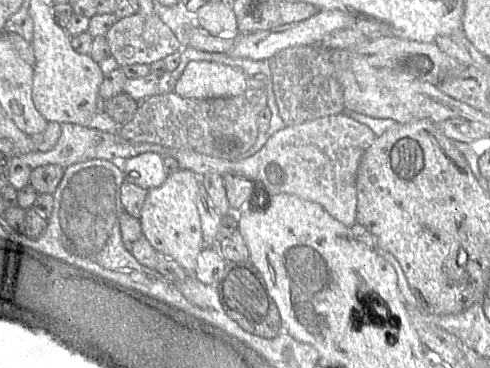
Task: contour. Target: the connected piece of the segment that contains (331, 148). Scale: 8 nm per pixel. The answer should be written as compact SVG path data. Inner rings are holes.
M343 112L286 126L271 135L261 150L240 161L208 156L187 148L129 143L120 139L116 133L103 133L95 147L88 149L88 160L122 162L145 152L154 152L161 157L170 156L178 161L181 169L188 169L198 176L206 173L217 173L222 176L232 173L245 176L260 186L270 199L274 195L286 193L316 202L332 217L351 227L357 222L357 171L365 151L375 139L376 135L367 125L357 122Z

